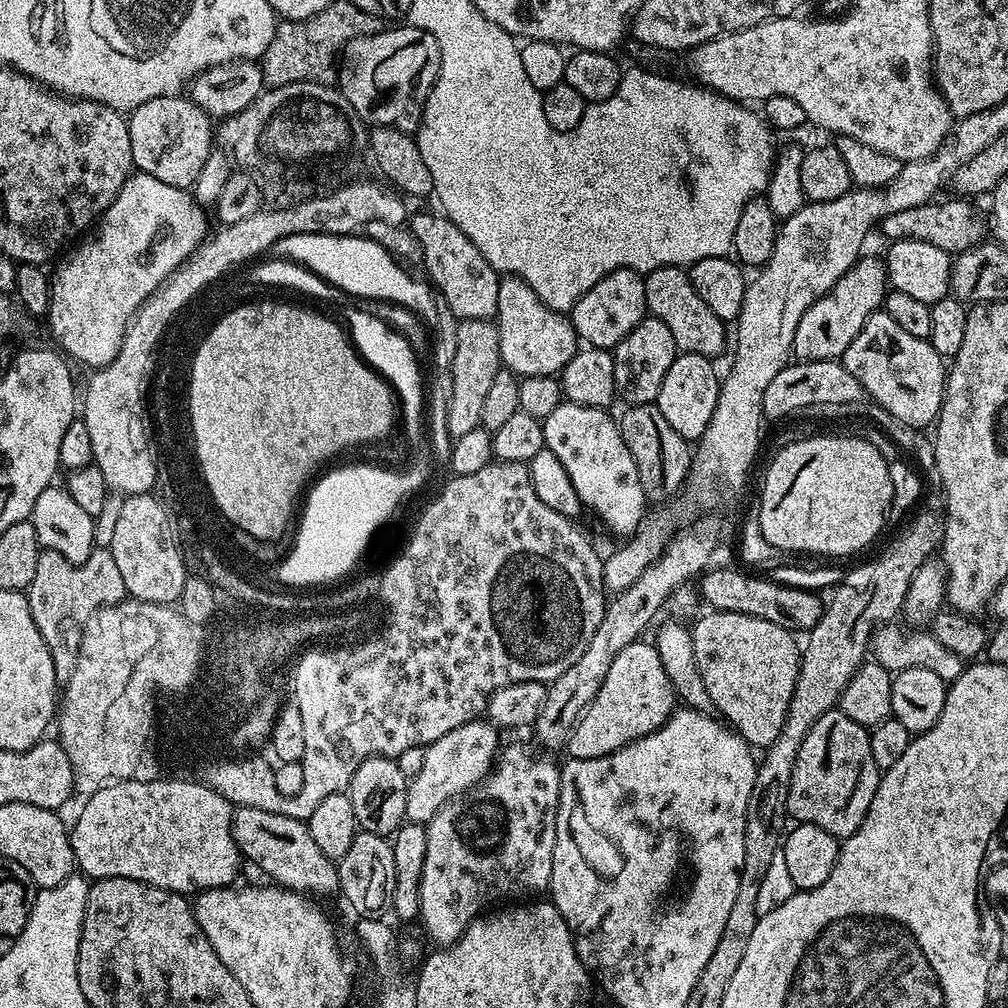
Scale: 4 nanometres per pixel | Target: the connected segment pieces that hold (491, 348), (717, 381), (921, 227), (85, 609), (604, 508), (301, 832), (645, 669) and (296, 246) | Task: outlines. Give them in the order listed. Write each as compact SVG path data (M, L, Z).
M462 320L457 326L457 350L450 367L452 374L452 397L448 400L448 413L444 424L453 441L470 434L480 427L480 415L486 394L494 383L494 374L502 371L498 330L492 320Z
M680 352L670 370L666 370L666 378L662 378L662 390L658 390L658 410L662 410L666 422L670 422L670 426L674 426L674 430L689 442L699 441L714 414L714 406L718 406L722 380L718 372L716 376L716 368L712 364L715 363L702 354Z
M964 198L944 200L941 204L929 202L922 206L914 206L910 210L891 212L885 220L880 221L878 232L885 236L885 241L917 240L930 242L930 246L938 246L950 254L959 254L970 250L981 243L986 236L986 220L980 217L976 208L971 208L969 201Z
M93 547L90 558L81 564L72 564L62 558L62 554L49 548L43 549L38 558L38 567L34 570L34 582L30 582L26 595L34 626L38 626L54 658L57 681L66 682L72 676L76 658L80 654L82 629L100 609L119 604L125 599L126 593L114 554L107 548Z
M561 402L542 422L544 446L562 462L581 505L600 516L610 531L628 538L646 519L646 501L642 482L638 482L638 466L634 466L634 457L626 450L617 417L612 414L603 408Z
M237 807L232 814L232 833L245 861L257 864L273 885L290 888L294 892L315 897L336 896L340 890L337 861L326 858L322 849L310 838L310 830L303 820L286 818L257 808Z
M637 642L626 646L614 658L610 670L606 670L606 678L598 690L598 694L592 699L591 704L584 709L580 721L574 726L566 745L566 752L573 760L585 760L586 758L602 758L646 734L661 728L668 721L678 707L678 697L672 689L670 678L662 664L662 658L658 658L658 650L655 643Z
M299 232L280 239L272 252L279 259L290 259L314 271L335 289L338 287L354 296L390 300L418 314L427 321L427 325L433 326L437 322L433 289L423 279L420 281L407 275L395 257L368 237L358 234L340 236L326 235L324 232Z

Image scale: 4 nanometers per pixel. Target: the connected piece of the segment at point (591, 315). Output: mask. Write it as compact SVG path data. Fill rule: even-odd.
M619 268L603 276L594 286L590 286L590 290L586 290L586 294L582 294L582 298L578 298L578 302L572 307L570 319L577 337L585 345L612 350L615 349L618 342L627 338L630 330L634 330L634 326L638 326L638 322L644 320L647 312L644 276L629 268Z

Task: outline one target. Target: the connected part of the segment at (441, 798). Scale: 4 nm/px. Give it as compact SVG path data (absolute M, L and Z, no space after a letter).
M477 718L458 726L458 730L450 730L450 734L442 734L438 742L428 745L425 748L425 757L422 761L422 770L409 779L408 793L406 794L406 817L411 823L427 825L428 821L434 818L434 814L443 808L454 796L460 796L468 788L476 785L491 771L492 764L502 747L501 733L495 724L484 718Z

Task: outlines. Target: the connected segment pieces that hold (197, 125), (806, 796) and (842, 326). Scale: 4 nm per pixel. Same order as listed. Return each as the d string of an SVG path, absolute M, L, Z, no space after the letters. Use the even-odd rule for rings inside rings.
M184 94L150 98L127 117L132 163L139 171L154 174L166 186L191 189L206 158L214 151L214 120Z
M839 710L822 714L822 718L818 718L818 722L810 726L810 734L806 734L798 750L794 774L790 778L788 816L801 824L822 826L822 830L837 838L852 836L854 830L862 826L870 810L870 802L874 802L874 794L880 785L881 775L882 770L874 762L874 753L870 750L869 729L854 722L854 718L846 718L846 714Z
M861 255L856 265L806 314L802 314L802 322L798 322L798 330L794 330L794 346L792 355L797 361L802 360L835 360L843 357L846 346L858 338L862 326L874 313L881 311L884 297L889 291L888 269L885 261L876 256Z

